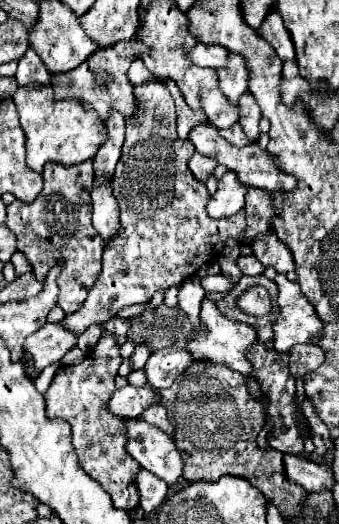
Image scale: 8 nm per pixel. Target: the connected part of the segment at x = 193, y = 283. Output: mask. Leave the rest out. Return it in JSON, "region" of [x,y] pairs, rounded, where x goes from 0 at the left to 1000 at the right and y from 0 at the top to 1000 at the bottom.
{"region":[[[572,525],[560,532],[549,532],[531,548],[531,563],[525,563],[525,586],[543,594],[566,616],[569,630],[555,639],[555,647],[566,645],[572,635],[581,635],[590,609],[587,597],[593,590],[596,571],[602,571],[602,552],[590,544],[590,532]]]}

